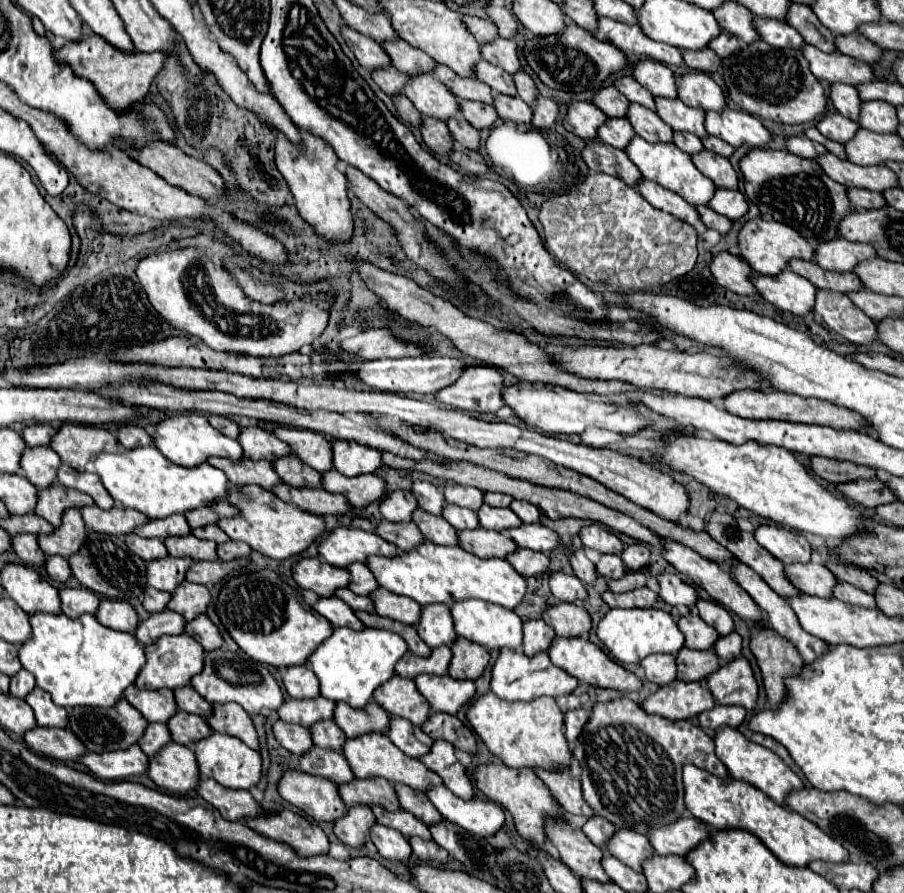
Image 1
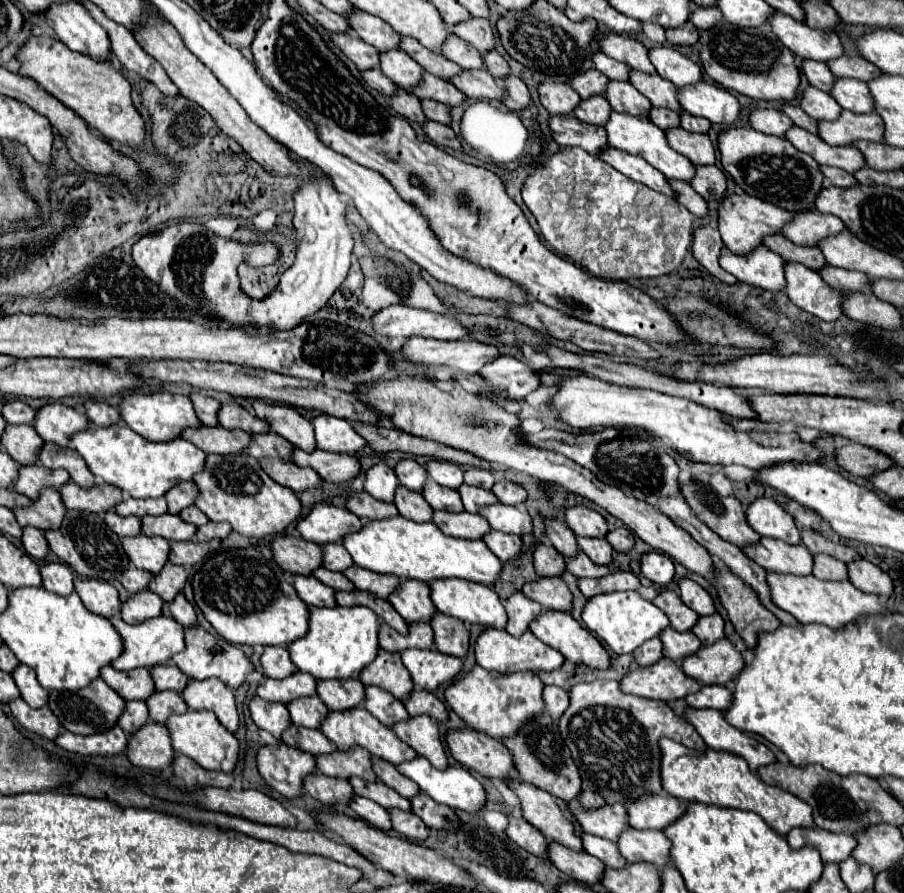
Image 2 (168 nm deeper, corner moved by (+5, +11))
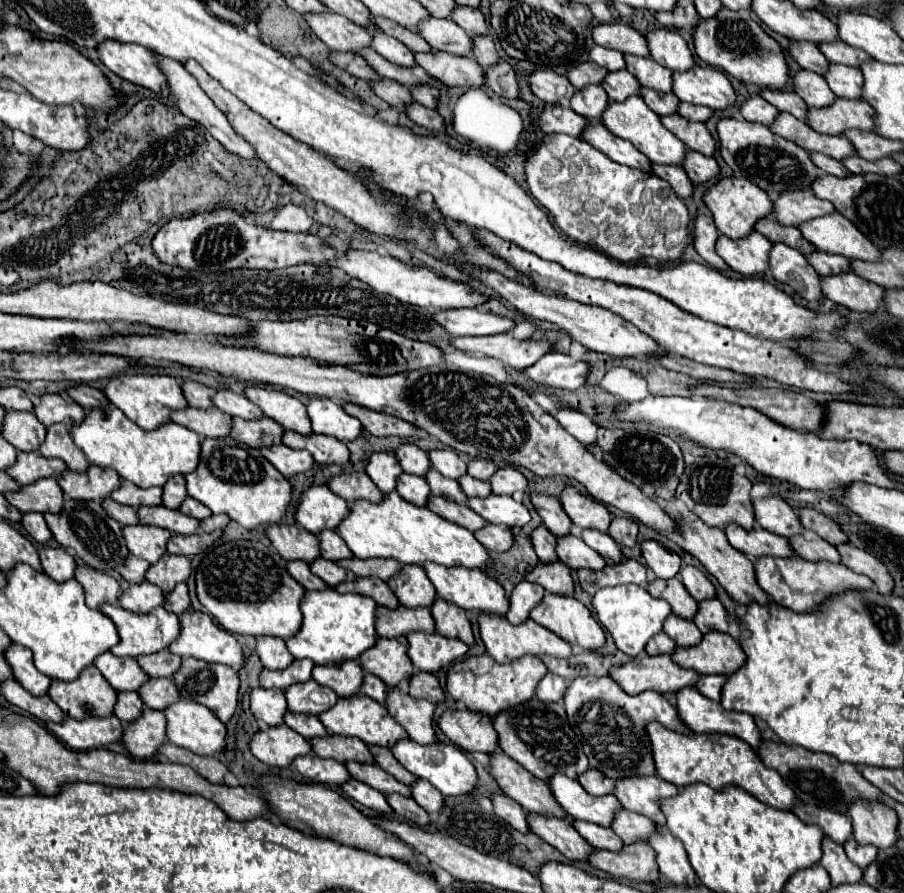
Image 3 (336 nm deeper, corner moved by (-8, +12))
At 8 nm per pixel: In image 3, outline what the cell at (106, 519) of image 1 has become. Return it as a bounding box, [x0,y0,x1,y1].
[58,465,120,501]

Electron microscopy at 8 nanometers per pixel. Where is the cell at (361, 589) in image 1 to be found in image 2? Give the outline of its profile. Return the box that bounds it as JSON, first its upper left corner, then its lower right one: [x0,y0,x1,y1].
[323,544,353,572]

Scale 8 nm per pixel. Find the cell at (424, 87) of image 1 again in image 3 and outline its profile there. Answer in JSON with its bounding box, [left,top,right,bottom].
[370,31,416,67]

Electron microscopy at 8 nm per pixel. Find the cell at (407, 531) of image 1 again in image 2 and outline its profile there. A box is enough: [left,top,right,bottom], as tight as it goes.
[347,492,399,522]

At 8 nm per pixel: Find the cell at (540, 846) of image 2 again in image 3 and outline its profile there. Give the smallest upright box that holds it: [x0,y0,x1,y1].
[492,793,528,833]

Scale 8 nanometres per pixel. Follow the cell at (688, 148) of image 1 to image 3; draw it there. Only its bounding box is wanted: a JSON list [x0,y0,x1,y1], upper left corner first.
[640,87,678,115]

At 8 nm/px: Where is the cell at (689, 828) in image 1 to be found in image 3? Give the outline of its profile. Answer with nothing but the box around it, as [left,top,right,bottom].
[614,775,678,823]

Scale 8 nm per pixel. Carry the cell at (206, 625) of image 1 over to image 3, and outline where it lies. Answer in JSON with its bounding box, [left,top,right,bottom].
[162,583,190,615]

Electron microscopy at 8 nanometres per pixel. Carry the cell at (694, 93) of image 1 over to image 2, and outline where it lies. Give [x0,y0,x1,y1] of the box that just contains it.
[649,48,703,88]

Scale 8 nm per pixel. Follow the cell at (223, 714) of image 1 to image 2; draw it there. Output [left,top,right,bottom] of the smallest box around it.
[183,678,239,732]

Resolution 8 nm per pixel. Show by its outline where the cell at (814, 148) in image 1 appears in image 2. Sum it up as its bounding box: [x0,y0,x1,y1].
[749,110,795,138]

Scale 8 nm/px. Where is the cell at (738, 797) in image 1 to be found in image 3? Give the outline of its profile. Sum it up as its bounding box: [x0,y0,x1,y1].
[646,721,798,811]

